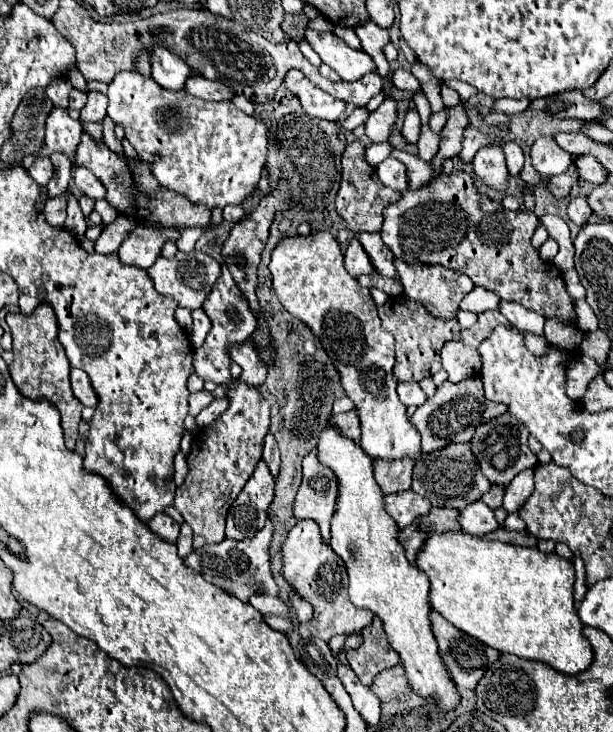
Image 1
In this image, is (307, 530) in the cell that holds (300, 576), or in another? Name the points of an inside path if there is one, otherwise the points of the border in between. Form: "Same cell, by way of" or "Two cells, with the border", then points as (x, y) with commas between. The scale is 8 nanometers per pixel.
Same cell, by way of (306, 553)

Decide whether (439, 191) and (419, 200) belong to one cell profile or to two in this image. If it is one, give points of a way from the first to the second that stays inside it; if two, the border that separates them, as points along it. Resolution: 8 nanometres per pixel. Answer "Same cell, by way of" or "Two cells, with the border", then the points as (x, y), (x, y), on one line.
Same cell, by way of (429, 197)

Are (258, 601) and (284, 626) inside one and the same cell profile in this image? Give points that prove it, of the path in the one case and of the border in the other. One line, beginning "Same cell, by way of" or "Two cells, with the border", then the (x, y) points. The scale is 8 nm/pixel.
Two cells, with the border (264, 615), (277, 615), (279, 617), (283, 617), (283, 619), (286, 619), (287, 621), (291, 621)

